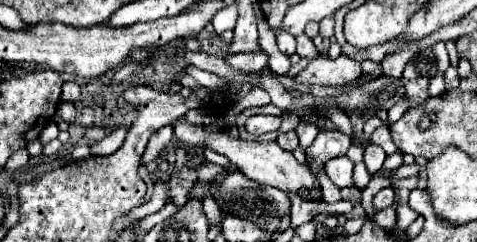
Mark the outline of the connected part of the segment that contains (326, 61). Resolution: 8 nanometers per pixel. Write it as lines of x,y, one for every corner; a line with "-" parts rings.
320,53
316,59
308,63
306,69
302,69
294,81
300,85
324,85
324,87
340,87
346,83
352,83
362,75
362,67
358,61
340,55
336,59
328,57
326,53

